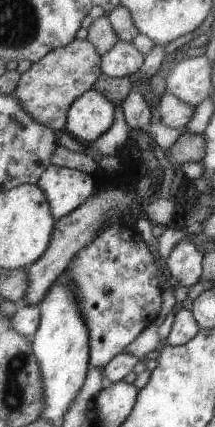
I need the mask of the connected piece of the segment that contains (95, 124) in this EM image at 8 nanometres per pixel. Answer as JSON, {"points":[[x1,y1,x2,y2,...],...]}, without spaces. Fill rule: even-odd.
{"points":[[91,87,69,105,63,129,73,139,89,146,111,126,113,108,109,99]]}

